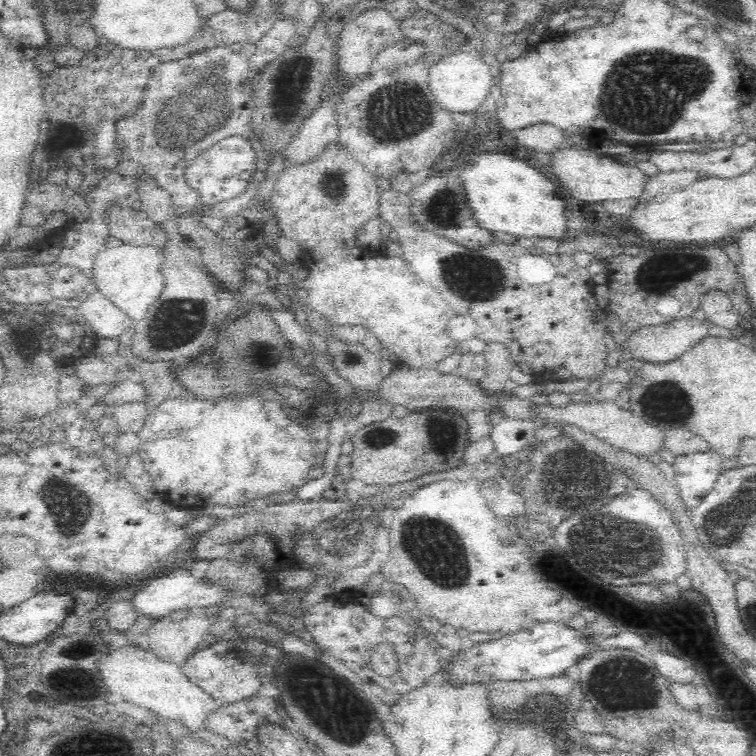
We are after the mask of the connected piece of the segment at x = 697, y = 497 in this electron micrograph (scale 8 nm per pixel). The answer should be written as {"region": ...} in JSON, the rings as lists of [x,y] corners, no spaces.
{"region":[[[696,452],[678,456],[674,462],[680,502],[692,510],[710,492],[722,472],[722,456],[716,452]]]}

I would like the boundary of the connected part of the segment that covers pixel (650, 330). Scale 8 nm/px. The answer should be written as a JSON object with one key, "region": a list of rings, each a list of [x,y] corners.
{"region":[[[694,317],[674,319],[629,333],[629,350],[635,363],[639,360],[664,364],[682,356],[688,348],[706,336],[706,324]]]}

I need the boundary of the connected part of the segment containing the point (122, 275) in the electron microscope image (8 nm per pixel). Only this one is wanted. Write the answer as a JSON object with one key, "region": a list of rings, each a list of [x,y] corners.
{"region":[[[116,246],[108,248],[106,252],[100,252],[95,256],[93,264],[92,282],[96,280],[102,294],[114,300],[118,308],[124,312],[132,312],[132,320],[138,322],[146,316],[148,308],[160,298],[160,292],[164,290],[162,284],[162,262],[158,258],[158,250],[148,248],[134,248],[134,246]]]}

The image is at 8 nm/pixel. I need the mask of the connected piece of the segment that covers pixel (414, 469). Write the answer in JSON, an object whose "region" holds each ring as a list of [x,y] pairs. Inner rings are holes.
{"region":[[[424,409],[414,412],[408,412],[406,418],[412,421],[410,424],[402,418],[390,416],[384,422],[372,422],[364,426],[352,435],[349,443],[352,450],[352,468],[360,472],[360,478],[366,482],[367,487],[376,486],[377,484],[394,484],[396,482],[406,482],[414,480],[418,476],[429,477],[431,474],[440,471],[456,470],[464,464],[466,448],[472,444],[469,442],[470,425],[468,425],[467,415],[456,413],[452,409]]]}

